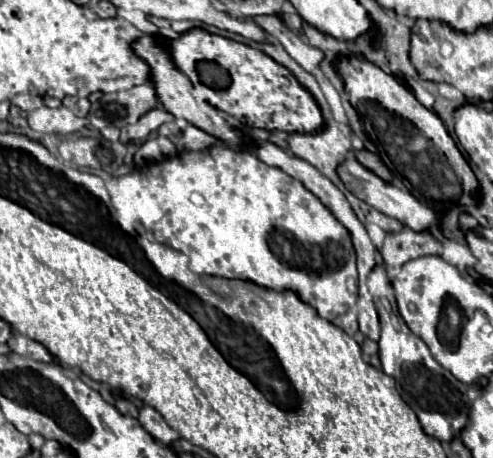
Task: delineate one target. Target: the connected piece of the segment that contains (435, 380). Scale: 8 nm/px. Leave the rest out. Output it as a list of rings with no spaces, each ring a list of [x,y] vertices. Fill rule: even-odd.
[[[377,266],[369,278],[367,278],[367,286],[369,292],[373,294],[375,306],[379,310],[381,316],[381,340],[379,340],[379,358],[381,358],[381,366],[383,372],[391,378],[395,378],[397,382],[397,390],[401,392],[403,400],[413,408],[413,412],[417,414],[417,418],[423,424],[423,430],[441,440],[441,442],[449,442],[451,438],[457,436],[457,432],[451,428],[451,414],[459,412],[459,414],[467,414],[469,412],[469,398],[467,398],[467,386],[461,384],[451,372],[445,372],[443,366],[439,366],[439,362],[435,362],[435,358],[431,356],[429,348],[425,346],[425,342],[415,336],[407,326],[393,326],[393,314],[395,314],[395,296],[393,296],[393,286],[383,270],[383,266]],[[381,298],[387,298],[391,302],[391,310],[387,310],[381,302]]]

